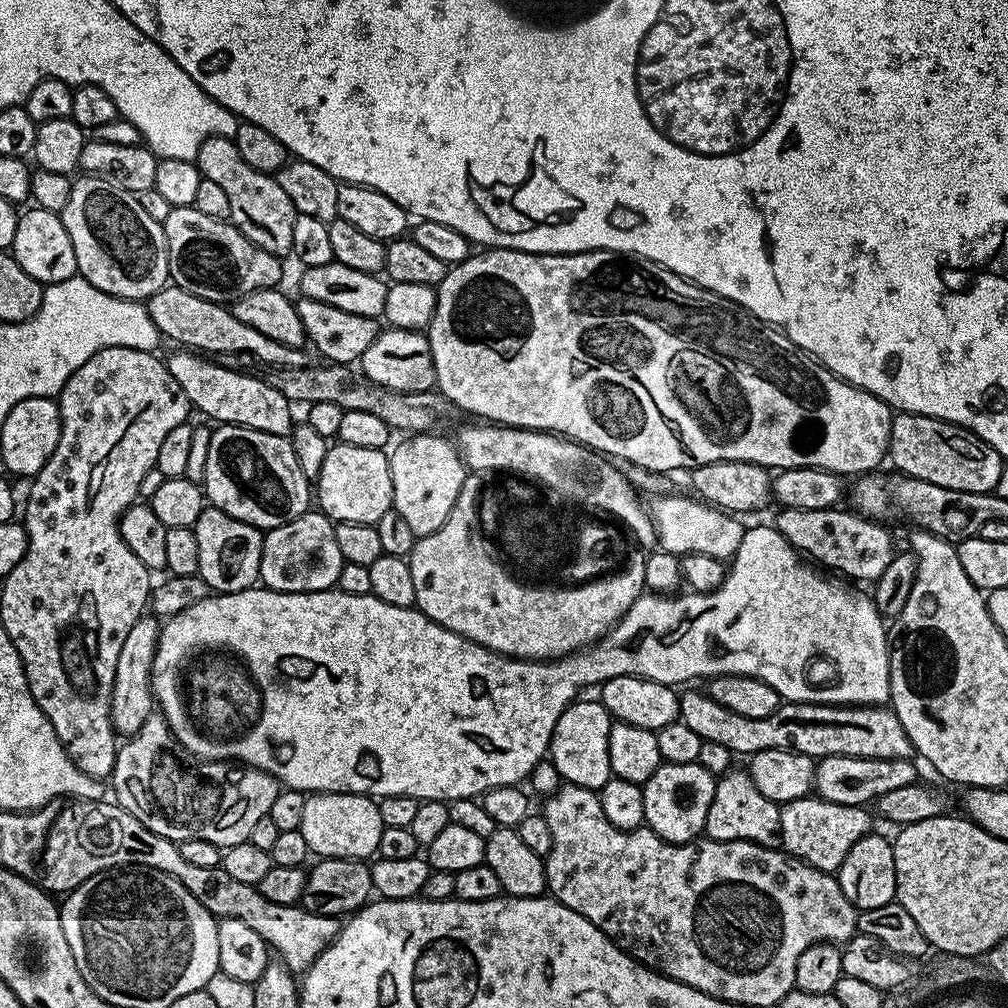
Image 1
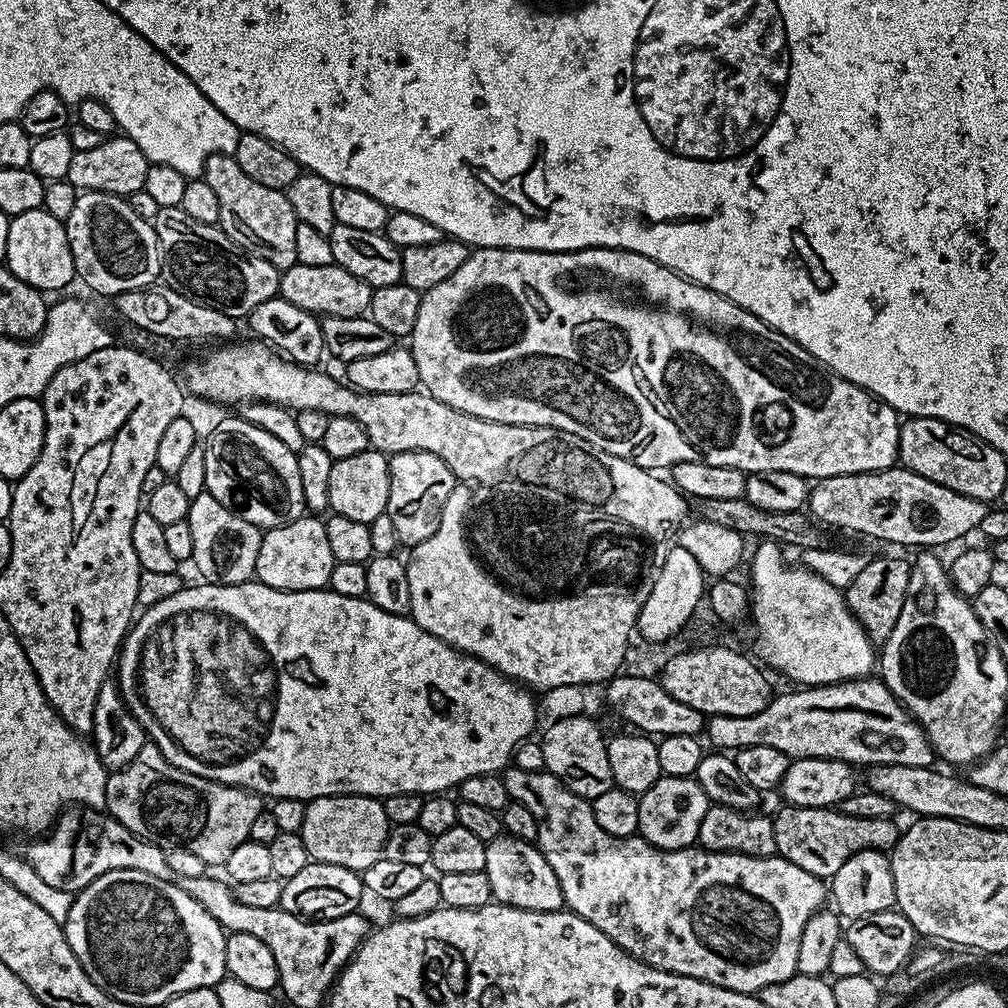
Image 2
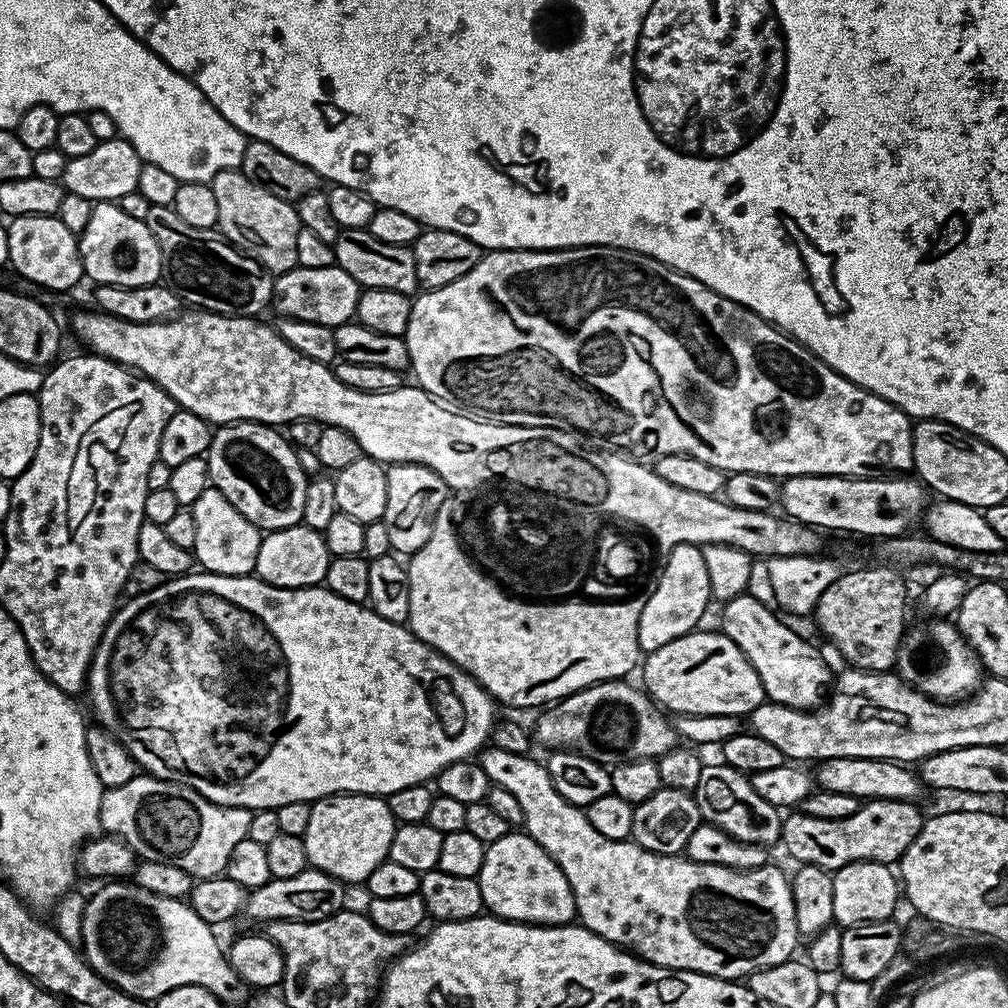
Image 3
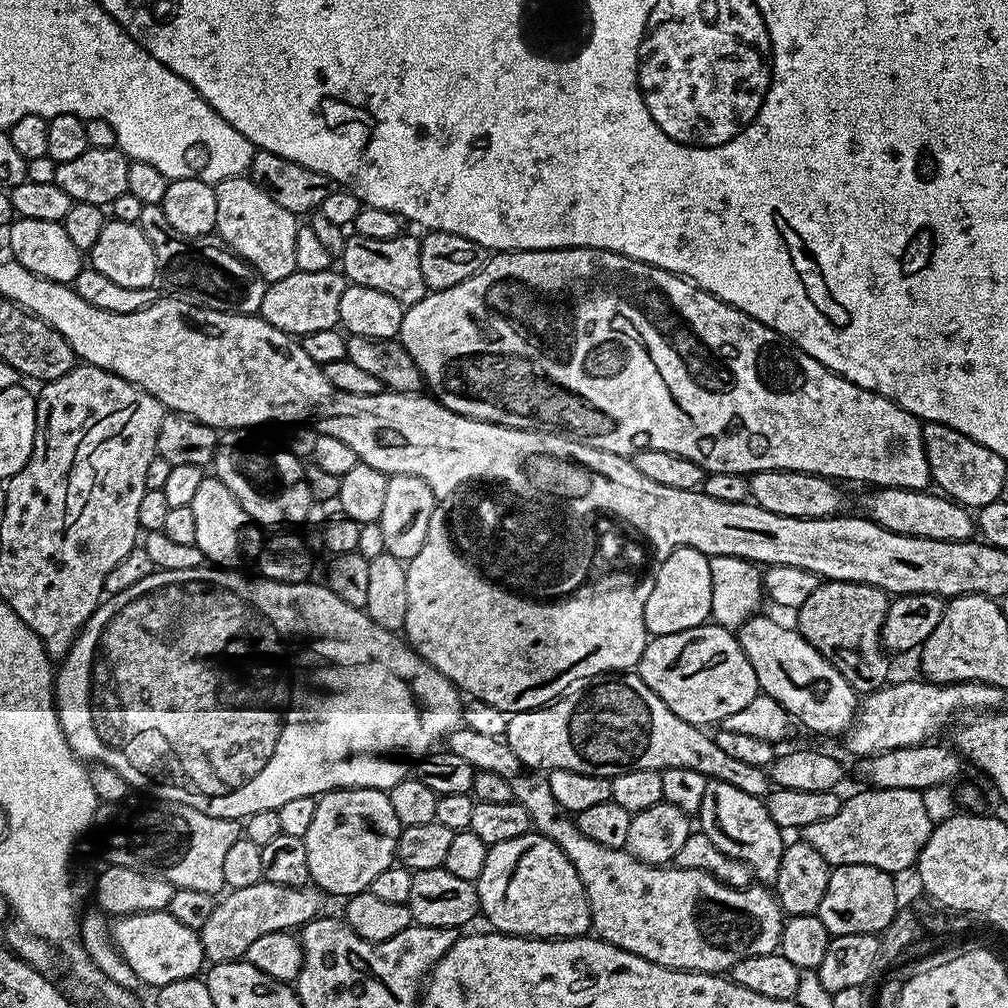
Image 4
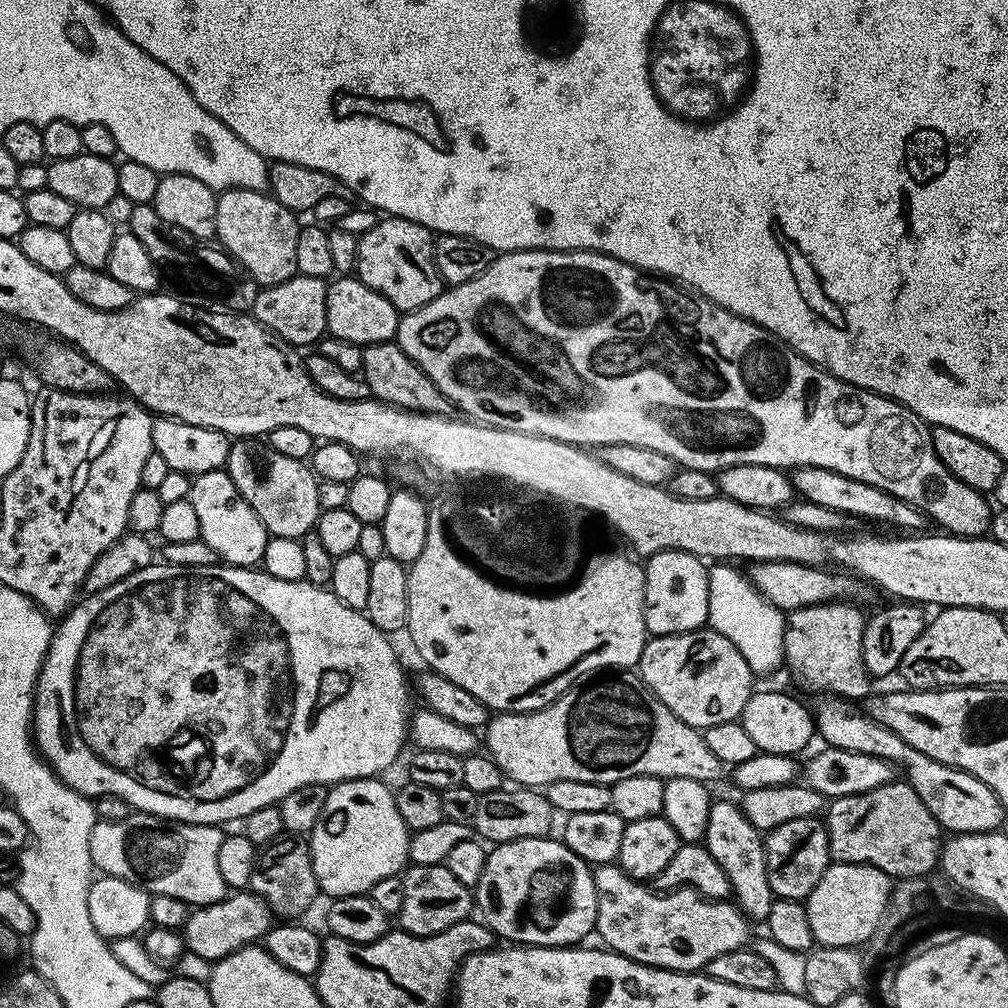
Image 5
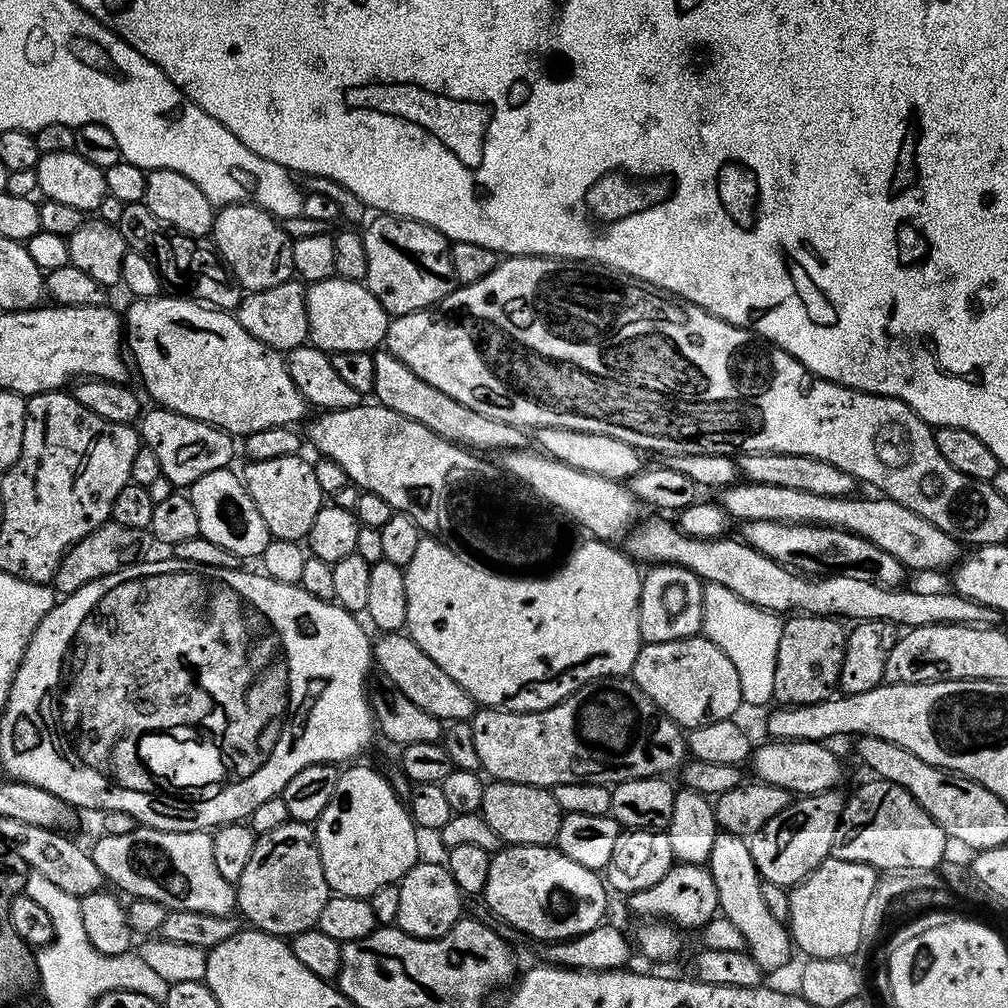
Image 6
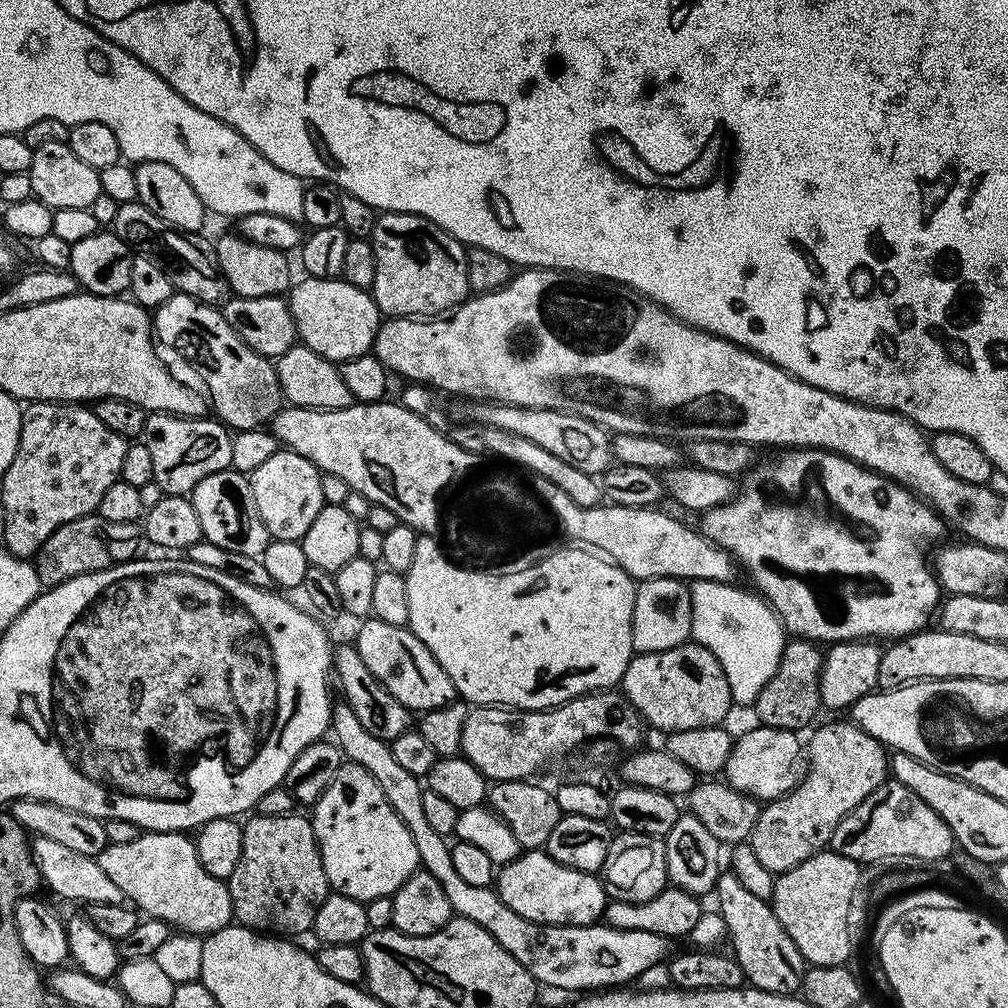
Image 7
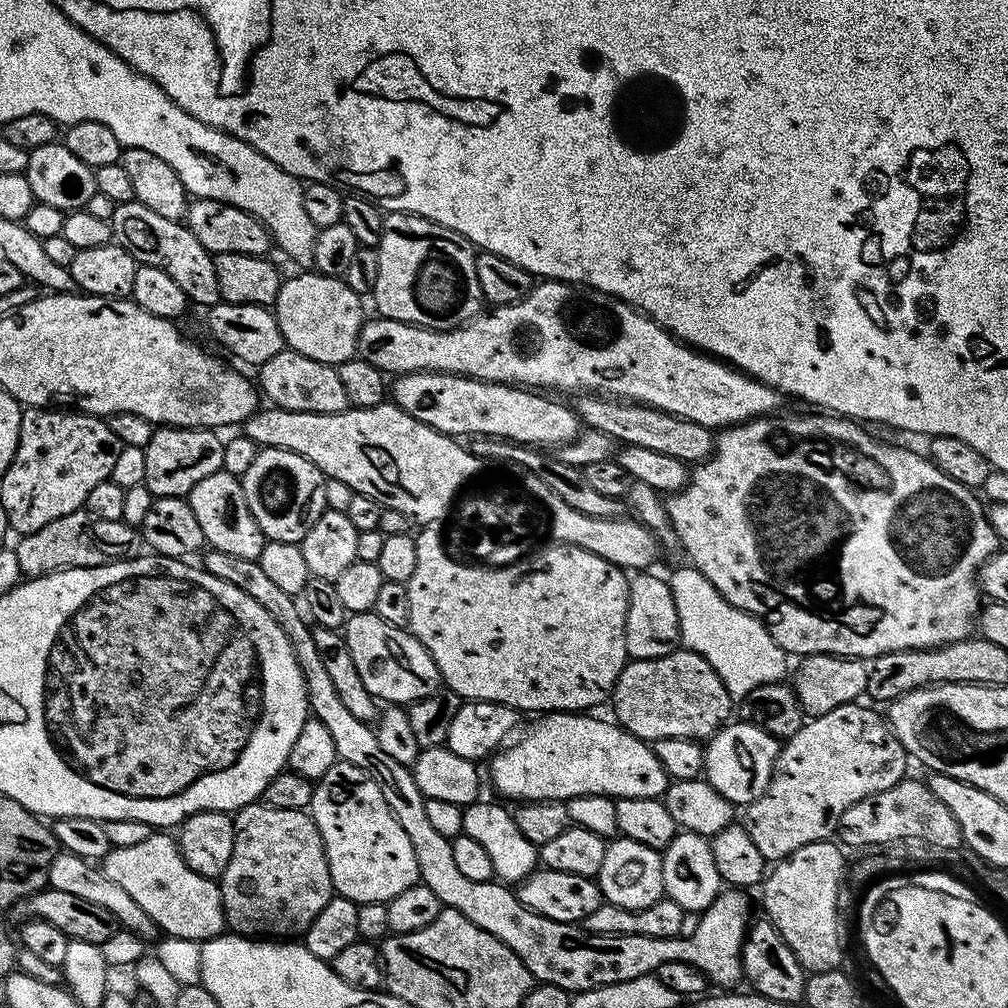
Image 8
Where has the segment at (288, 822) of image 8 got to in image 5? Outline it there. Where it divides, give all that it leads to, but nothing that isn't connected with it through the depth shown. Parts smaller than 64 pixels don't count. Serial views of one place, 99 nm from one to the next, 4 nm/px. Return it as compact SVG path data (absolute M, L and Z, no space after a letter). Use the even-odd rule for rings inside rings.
M281 838L267 845L256 857L256 869L252 875L251 891L268 904L277 917L292 922L302 915L316 894L320 892L314 878L312 849L300 838Z

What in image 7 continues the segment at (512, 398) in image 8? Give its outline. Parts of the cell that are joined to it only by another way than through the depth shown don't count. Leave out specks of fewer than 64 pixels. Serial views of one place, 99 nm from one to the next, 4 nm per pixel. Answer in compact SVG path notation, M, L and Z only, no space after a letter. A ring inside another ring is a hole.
M476 402L471 407L471 419L481 424L489 424L498 430L510 430L510 434L518 434L522 438L530 438L530 442L542 446L542 450L550 450L550 454L562 458L562 462L570 462L570 466L582 470L582 474L599 477L605 470L613 467L614 457L609 433L586 418L558 410L495 402Z

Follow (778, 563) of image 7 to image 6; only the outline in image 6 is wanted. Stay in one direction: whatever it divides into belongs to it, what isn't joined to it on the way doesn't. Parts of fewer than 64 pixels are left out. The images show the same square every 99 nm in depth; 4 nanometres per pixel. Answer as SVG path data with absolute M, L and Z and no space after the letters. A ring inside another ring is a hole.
M750 520L743 528L743 539L751 548L766 554L785 568L809 578L839 574L873 580L875 584L883 584L885 588L894 588L905 583L906 569L903 564L886 554L886 550L874 546L866 538L856 536L853 532L815 524L783 524L769 520Z

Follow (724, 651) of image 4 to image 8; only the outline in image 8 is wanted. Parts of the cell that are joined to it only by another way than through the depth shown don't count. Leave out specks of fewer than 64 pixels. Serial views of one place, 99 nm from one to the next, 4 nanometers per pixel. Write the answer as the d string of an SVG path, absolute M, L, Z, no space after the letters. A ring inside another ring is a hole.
M677 650L666 654L662 658L650 658L649 660L629 659L616 679L616 685L612 688L610 705L616 711L615 723L619 724L630 734L634 734L639 740L653 741L658 738L686 738L687 740L707 741L720 728L729 723L734 712L734 697L728 693L722 678L696 652Z

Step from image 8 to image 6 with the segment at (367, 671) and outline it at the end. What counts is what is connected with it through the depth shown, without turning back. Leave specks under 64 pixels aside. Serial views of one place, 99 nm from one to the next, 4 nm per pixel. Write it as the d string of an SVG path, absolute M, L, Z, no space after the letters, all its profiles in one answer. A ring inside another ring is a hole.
M390 632L379 637L374 644L374 664L377 669L381 668L383 679L394 682L410 702L422 706L426 714L434 714L441 722L454 720L471 721L474 713L478 711L478 705L434 658L430 658L412 640L412 637L400 632Z

